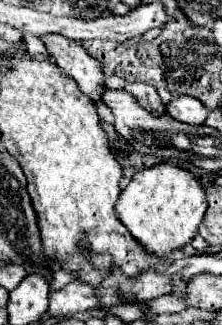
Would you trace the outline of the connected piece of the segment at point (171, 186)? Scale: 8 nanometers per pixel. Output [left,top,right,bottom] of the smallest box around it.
[116,163,206,259]

